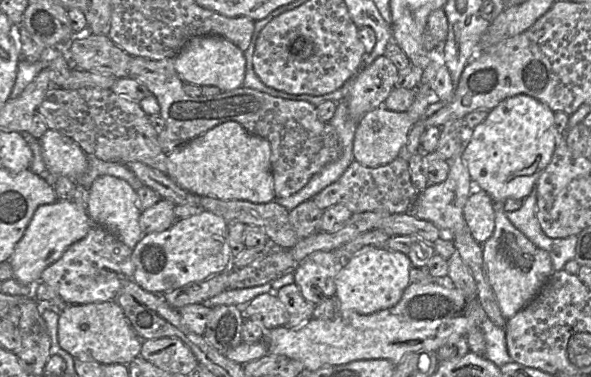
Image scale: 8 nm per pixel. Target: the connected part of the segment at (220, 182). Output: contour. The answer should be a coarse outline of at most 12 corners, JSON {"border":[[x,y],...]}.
{"border":[[229,121],[174,149],[167,175],[221,200],[276,198],[268,140]]}

